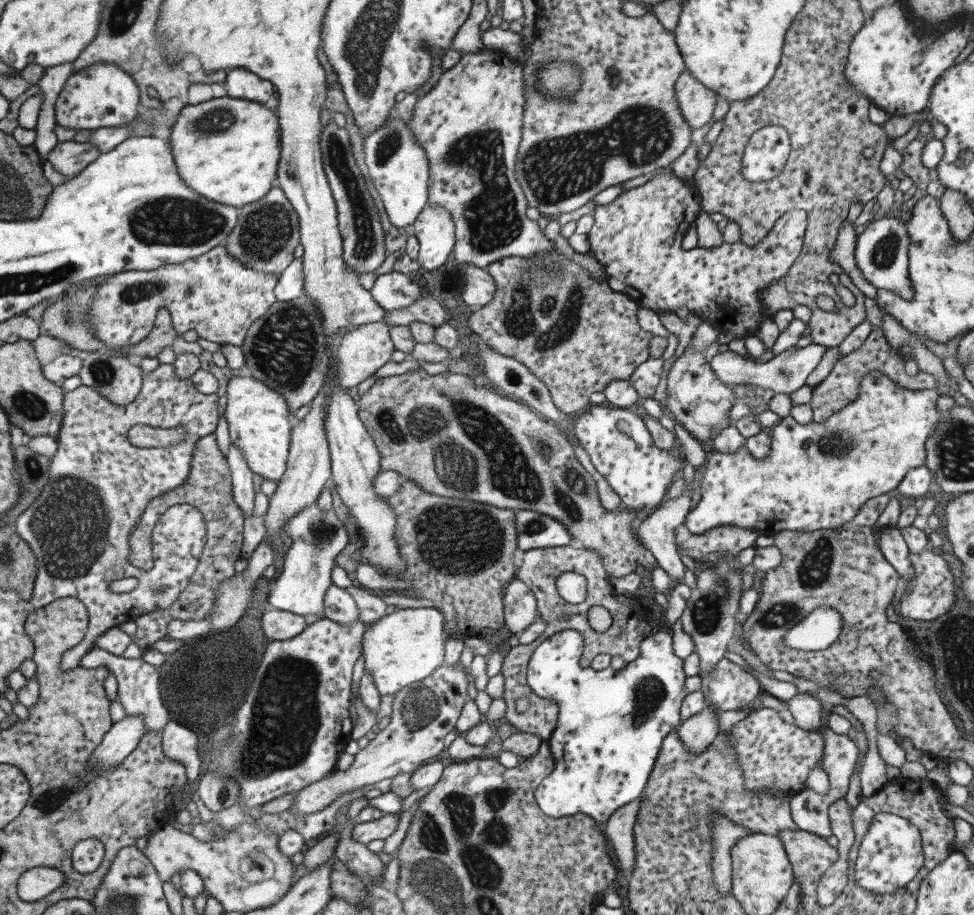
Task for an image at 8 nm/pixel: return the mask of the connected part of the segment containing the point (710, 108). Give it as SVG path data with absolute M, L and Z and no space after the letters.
M685 70L675 83L675 92L682 117L693 129L708 124L712 119L719 96L703 86L690 71Z

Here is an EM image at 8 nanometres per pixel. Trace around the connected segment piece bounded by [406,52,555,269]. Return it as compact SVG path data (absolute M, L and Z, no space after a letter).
M466 53L460 56L460 60L450 70L446 70L440 76L438 84L422 96L414 104L412 118L406 120L406 125L412 129L416 141L422 145L426 151L426 160L430 163L430 180L428 190L428 205L434 207L444 207L452 215L454 225L456 225L456 244L454 245L454 258L464 264L474 264L478 268L485 269L494 261L505 259L506 257L537 258L538 256L547 256L549 252L555 252L554 241L544 236L544 232L538 226L537 221L531 220L526 215L528 210L528 201L524 197L524 191L516 179L514 166L516 166L516 156L518 156L518 146L522 140L522 120L524 120L524 106L526 106L526 89L524 71L519 61L509 56L492 56L485 53Z

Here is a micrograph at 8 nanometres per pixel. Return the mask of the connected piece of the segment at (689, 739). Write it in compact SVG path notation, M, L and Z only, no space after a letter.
M704 707L702 711L686 719L675 731L682 743L692 751L700 753L714 741L720 730L716 707Z

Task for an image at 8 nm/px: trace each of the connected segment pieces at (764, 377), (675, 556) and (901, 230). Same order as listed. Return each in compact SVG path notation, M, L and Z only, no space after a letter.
M811 343L806 348L792 348L778 354L769 362L760 364L754 362L752 358L746 359L736 354L736 352L727 351L718 354L710 362L714 375L720 381L726 384L748 384L762 386L762 388L771 388L776 393L792 393L805 385L805 380L810 376L810 372L818 367L822 361L827 348L816 343Z
M686 490L676 498L662 500L662 504L656 507L655 510L643 516L638 522L636 528L636 536L640 540L640 544L650 551L657 560L658 567L664 569L670 576L671 580L674 578L683 578L685 576L685 569L680 553L678 553L678 545L676 545L676 531L680 530L680 526L686 520L686 514L692 508L691 493Z
M883 217L870 223L869 226L856 238L854 257L856 265L862 271L862 276L874 284L878 289L891 290L900 297L912 296L908 248L910 235L904 220L896 217Z

